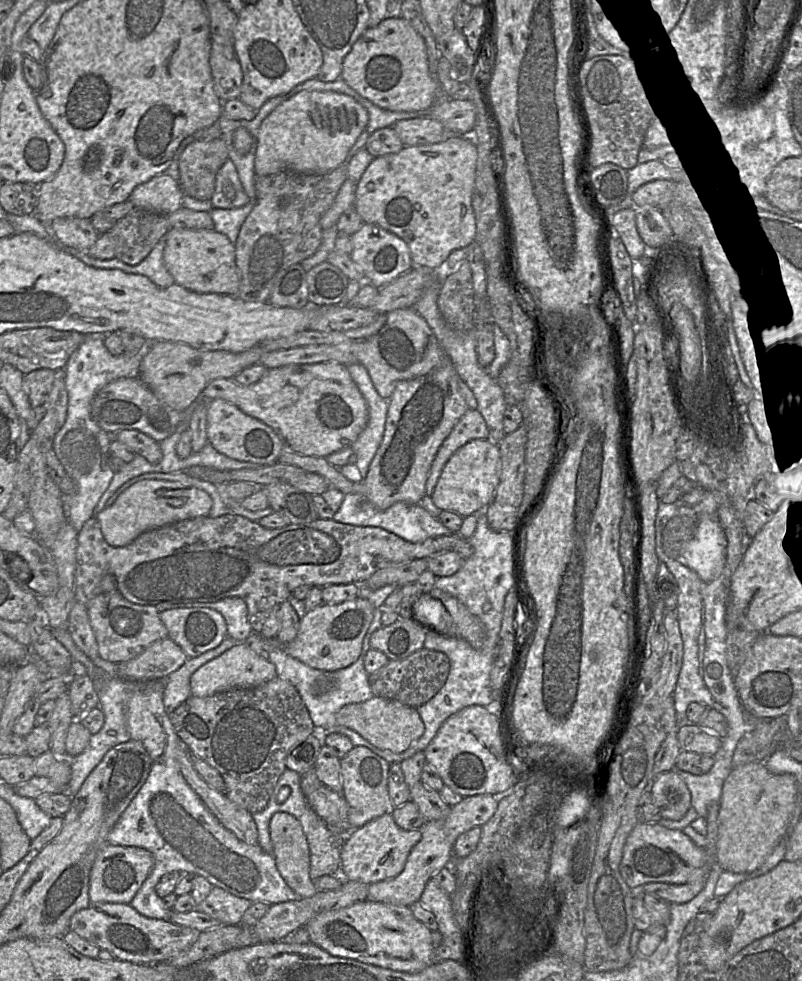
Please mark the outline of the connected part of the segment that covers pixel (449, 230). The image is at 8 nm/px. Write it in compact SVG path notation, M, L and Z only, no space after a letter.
M453 136L435 144L404 146L396 153L376 157L357 182L355 209L364 223L378 225L400 237L410 250L413 267L443 270L444 262L454 250L468 248L475 241L476 218L472 194L477 157L473 140L464 136Z

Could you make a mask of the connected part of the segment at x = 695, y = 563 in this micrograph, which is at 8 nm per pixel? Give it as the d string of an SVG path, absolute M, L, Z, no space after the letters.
M717 513L702 514L695 535L686 545L686 565L704 582L711 582L725 568L726 547L726 535Z

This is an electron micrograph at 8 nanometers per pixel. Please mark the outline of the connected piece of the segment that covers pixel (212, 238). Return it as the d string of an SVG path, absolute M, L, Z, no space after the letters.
M170 228L165 235L163 260L174 283L197 293L215 293L236 296L240 274L235 263L235 247L229 239L212 230Z

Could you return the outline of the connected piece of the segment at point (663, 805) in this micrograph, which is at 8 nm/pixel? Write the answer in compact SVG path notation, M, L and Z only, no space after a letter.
M676 771L664 772L655 777L649 791L663 819L680 820L691 807L690 791Z

